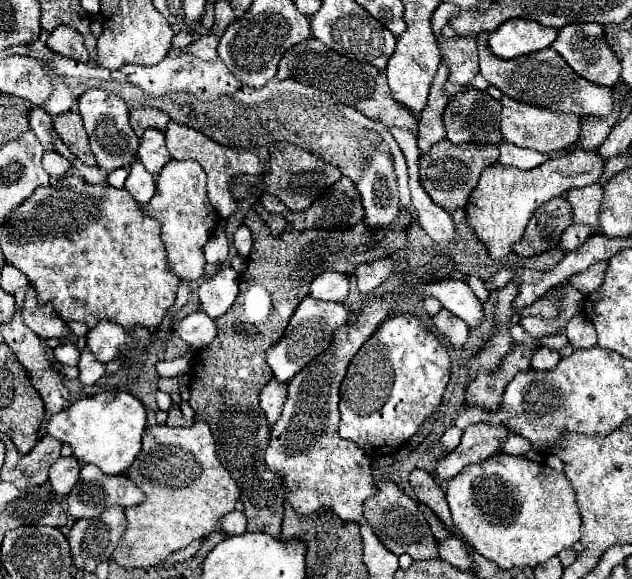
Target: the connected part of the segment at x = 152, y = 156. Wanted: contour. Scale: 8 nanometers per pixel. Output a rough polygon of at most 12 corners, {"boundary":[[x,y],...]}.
{"boundary":[[147,130],[137,154],[157,176],[171,160],[165,134]]}

